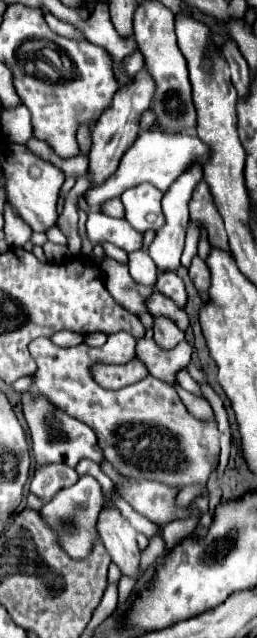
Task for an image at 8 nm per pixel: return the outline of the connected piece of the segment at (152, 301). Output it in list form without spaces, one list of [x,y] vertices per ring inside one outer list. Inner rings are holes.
[[[153,292],[145,300],[145,308],[151,316],[165,316],[165,318],[173,320],[181,330],[187,330],[187,326],[189,326],[187,314],[181,308],[177,308],[177,304],[173,300],[169,300],[167,296],[163,296],[161,292]]]

